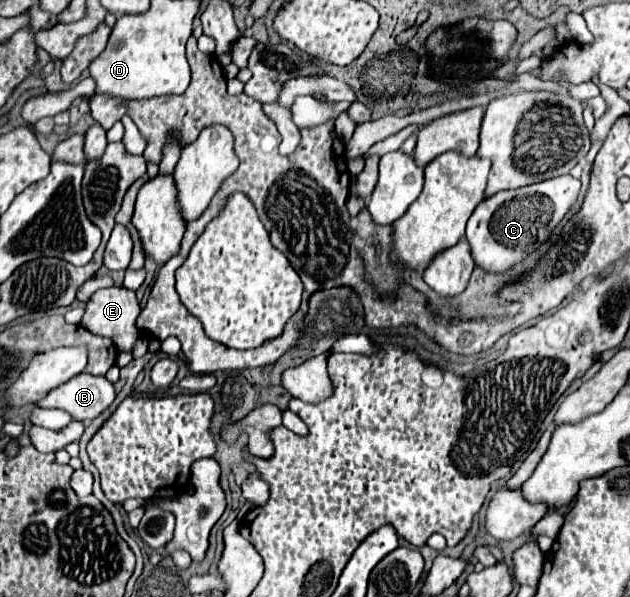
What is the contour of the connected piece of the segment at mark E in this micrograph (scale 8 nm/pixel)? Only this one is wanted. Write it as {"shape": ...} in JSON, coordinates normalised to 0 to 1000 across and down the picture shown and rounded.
{"shape":[[[170,481],[157,484],[144,494],[144,501],[135,511],[135,528],[129,534],[129,544],[148,554],[151,561],[173,564],[195,591],[208,591],[214,571],[221,568],[224,554],[217,551],[217,528],[224,524],[222,508],[214,501],[211,487],[202,487],[198,481]]]}

